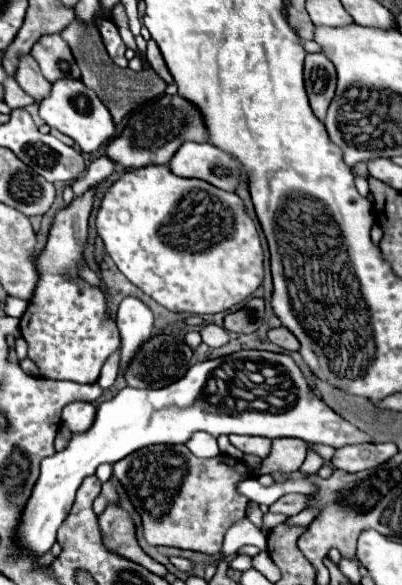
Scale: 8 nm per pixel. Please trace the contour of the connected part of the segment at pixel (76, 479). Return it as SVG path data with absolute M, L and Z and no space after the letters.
M239 350L235 354L197 362L187 370L187 374L173 382L167 388L159 390L135 390L123 388L115 398L99 404L95 422L89 430L81 434L73 434L65 450L55 452L49 458L41 460L41 476L33 488L33 496L25 506L25 514L19 524L19 544L21 550L33 552L37 556L51 550L57 538L57 530L61 522L67 518L75 492L81 486L85 476L95 474L99 464L115 464L131 452L151 446L151 444L185 444L197 430L203 430L215 438L221 434L247 434L247 436L265 436L265 438L301 438L305 442L321 442L333 448L341 448L347 444L367 444L375 442L369 434L361 432L357 426L349 424L345 418L335 414L305 382L299 366L287 354L259 352L259 350Z

